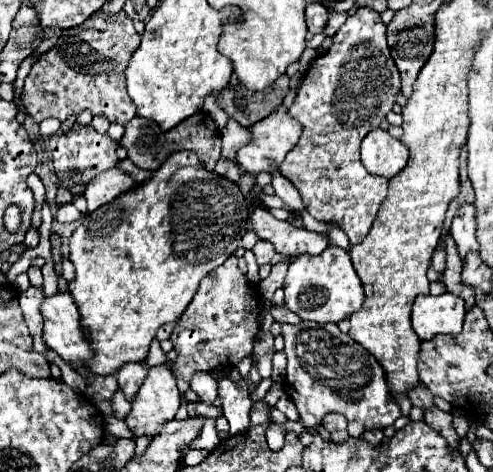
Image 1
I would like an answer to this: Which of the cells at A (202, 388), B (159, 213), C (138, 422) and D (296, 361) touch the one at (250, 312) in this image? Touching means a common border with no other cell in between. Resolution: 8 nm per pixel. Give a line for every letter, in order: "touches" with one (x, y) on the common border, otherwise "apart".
A: touches (198, 371)
B: touches (199, 284)
C: touches (171, 371)
D: apart

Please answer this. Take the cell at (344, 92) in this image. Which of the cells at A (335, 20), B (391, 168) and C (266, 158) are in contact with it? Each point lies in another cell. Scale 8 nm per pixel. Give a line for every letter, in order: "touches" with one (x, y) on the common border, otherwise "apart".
A: touches (341, 24)
B: touches (360, 157)
C: touches (298, 139)

